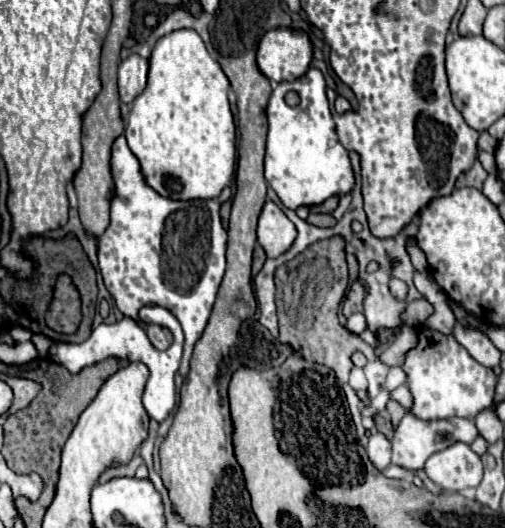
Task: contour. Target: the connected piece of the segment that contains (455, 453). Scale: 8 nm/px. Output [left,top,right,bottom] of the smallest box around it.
[425,443,483,491]

